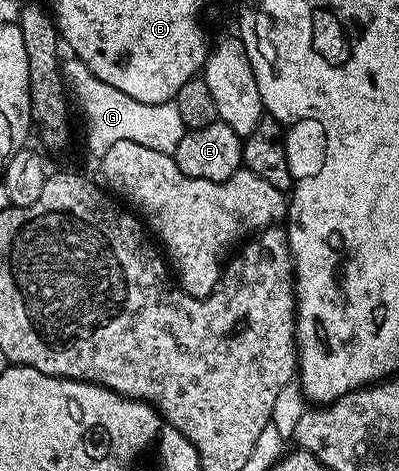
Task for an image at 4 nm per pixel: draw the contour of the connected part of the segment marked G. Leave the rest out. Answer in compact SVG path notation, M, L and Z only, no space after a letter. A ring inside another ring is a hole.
M69 54L61 58L60 73L71 98L75 102L77 99L84 110L84 121L88 125L88 147L93 151L93 156L104 155L106 149L118 141L138 141L138 145L146 145L146 149L158 149L158 153L167 155L172 155L178 149L178 141L182 141L186 128L175 102L134 101L134 97L126 97L126 93L114 89L114 85L106 85L106 81L94 77L94 73L90 73L88 66L77 55Z

